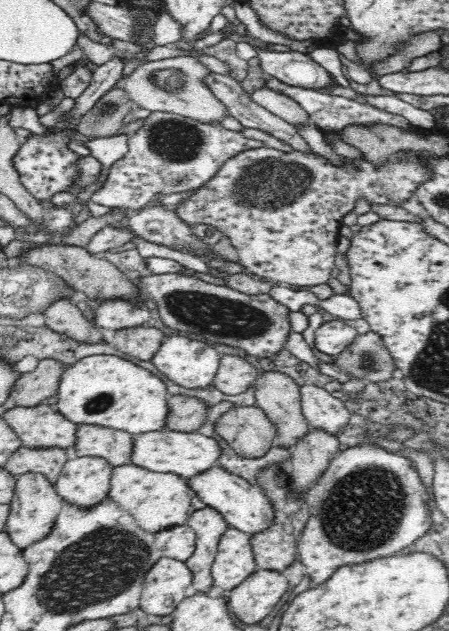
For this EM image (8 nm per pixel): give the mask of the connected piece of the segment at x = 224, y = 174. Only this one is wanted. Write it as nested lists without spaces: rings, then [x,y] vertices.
[[[264,146],[239,152],[236,156],[226,160],[218,169],[214,178],[201,188],[198,188],[190,198],[185,199],[184,202],[174,208],[178,219],[182,220],[182,223],[186,223],[186,225],[192,228],[197,225],[208,225],[208,227],[218,229],[223,235],[225,234],[226,238],[232,243],[232,246],[238,251],[238,255],[240,256],[239,262],[248,270],[249,274],[253,274],[255,277],[267,280],[273,284],[283,284],[284,286],[294,284],[294,286],[302,288],[324,284],[330,280],[332,268],[334,268],[335,262],[337,261],[337,243],[338,237],[340,236],[340,228],[343,226],[342,220],[348,213],[354,211],[356,202],[360,198],[364,198],[369,205],[388,205],[390,207],[402,208],[401,205],[406,203],[407,200],[416,198],[415,195],[421,188],[423,182],[430,181],[432,178],[432,171],[422,165],[420,155],[410,155],[410,153],[404,153],[404,151],[398,151],[390,155],[388,160],[381,165],[374,166],[374,163],[366,160],[366,157],[362,154],[355,159],[346,158],[343,165],[334,165],[332,161],[328,161],[326,157],[322,157],[318,153],[304,153],[294,150],[286,153]]]

